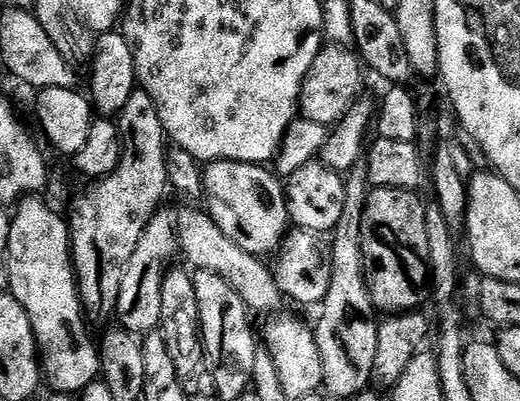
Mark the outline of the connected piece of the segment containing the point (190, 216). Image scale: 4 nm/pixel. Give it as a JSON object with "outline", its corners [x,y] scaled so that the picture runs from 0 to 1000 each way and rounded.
{"outline":[[[394,526],[358,529],[352,539],[344,536],[340,551],[342,613],[348,636],[358,636],[367,671],[423,683],[423,693],[431,693],[454,723],[454,733],[462,733],[462,743],[469,743],[483,781],[527,778],[540,758],[546,758],[546,741],[535,721],[529,681],[521,671],[517,678],[504,661],[510,656],[498,641],[462,623],[462,613],[454,613],[454,603],[446,603],[446,594],[438,594],[431,584],[431,574],[423,574],[423,564],[415,564],[412,546]]]}

